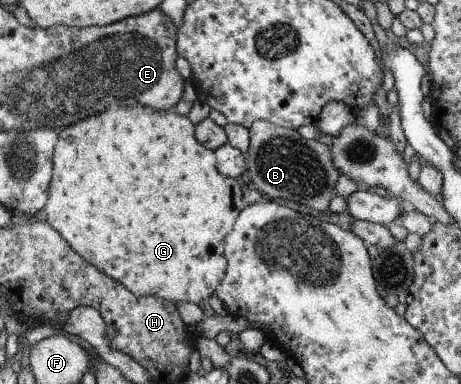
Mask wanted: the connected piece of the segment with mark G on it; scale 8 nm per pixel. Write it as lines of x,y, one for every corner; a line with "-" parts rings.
111,104
106,110
100,111
95,115
86,117
84,120
79,120
77,123
71,124
69,127
63,128
57,131
57,141
54,145
54,150
52,153
52,172
51,181
48,185
47,197
45,205
42,210
45,212
46,222
49,227
58,235
61,239
71,248
72,252
75,252
80,258
83,258
88,264
96,267
103,275
111,278
115,283
121,284
131,295
135,297
145,297
152,295
158,297
159,299
164,299
165,301
170,301
171,303
176,302
191,302
197,305
201,300
207,301
212,294
216,292
217,286
221,283
221,280
225,277
226,272
226,261
222,256
222,251
224,248
225,236
232,230
232,225
234,224
235,218
242,212
244,204
242,202
242,192
239,188
239,184
234,179
230,177
222,176
216,170
216,161
214,158
214,152
205,149
199,142
194,138
194,126
188,120
187,116
179,116
173,110
165,111
155,111
150,110
148,107
141,107
140,105
134,107
123,107

